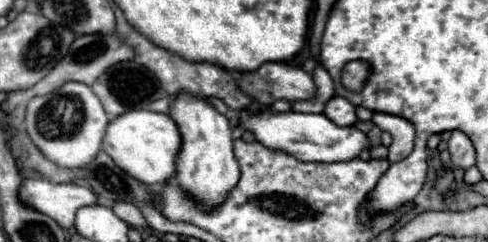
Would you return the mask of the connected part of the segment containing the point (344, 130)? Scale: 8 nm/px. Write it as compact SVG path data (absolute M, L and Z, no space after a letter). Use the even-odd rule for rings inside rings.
M269 109L251 113L251 111L239 111L239 121L245 125L245 129L255 133L255 139L261 141L265 147L281 149L299 161L321 161L321 163L339 163L339 161L351 161L359 157L363 149L369 149L371 143L363 131L357 127L339 127L331 119L327 119L323 113L271 113Z

